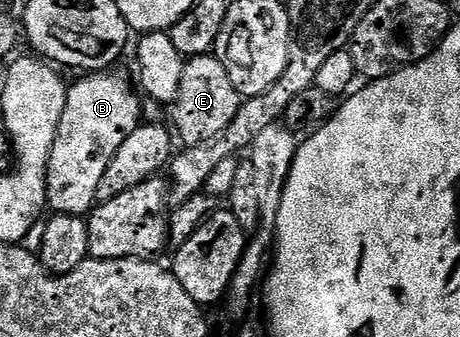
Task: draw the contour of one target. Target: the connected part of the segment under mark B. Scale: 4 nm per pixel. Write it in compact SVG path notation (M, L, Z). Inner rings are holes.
M88 72L68 86L66 108L48 161L46 196L52 214L87 215L97 205L98 183L114 160L114 152L122 148L134 128L142 125L141 95L134 86L132 91L122 75L112 73L116 72Z

